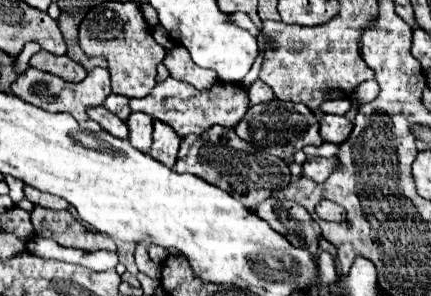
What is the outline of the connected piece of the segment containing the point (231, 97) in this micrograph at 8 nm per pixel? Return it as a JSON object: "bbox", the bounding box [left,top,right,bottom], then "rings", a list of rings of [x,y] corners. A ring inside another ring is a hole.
{"bbox":[130,78,250,138],"rings":[[[168,78],[162,84],[164,84],[162,92],[152,90],[146,98],[130,100],[130,110],[132,112],[146,112],[146,114],[154,116],[156,120],[162,120],[164,124],[172,124],[174,132],[178,132],[180,138],[186,138],[188,134],[200,136],[202,132],[206,132],[214,124],[234,128],[238,124],[238,120],[242,120],[242,116],[248,110],[250,100],[248,100],[248,94],[242,86],[220,82],[220,84],[214,84],[210,90],[196,90],[190,84],[176,82],[172,78]],[[170,84],[174,84],[174,86],[170,86]]]}

